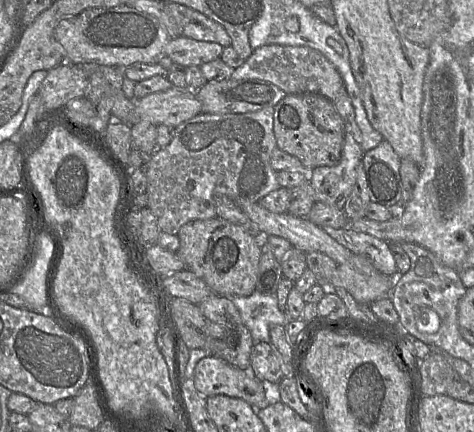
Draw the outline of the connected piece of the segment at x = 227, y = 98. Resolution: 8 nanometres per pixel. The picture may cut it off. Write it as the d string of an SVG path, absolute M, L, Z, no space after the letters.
M259 79L209 81L196 91L202 113L235 114L275 107L287 94Z

